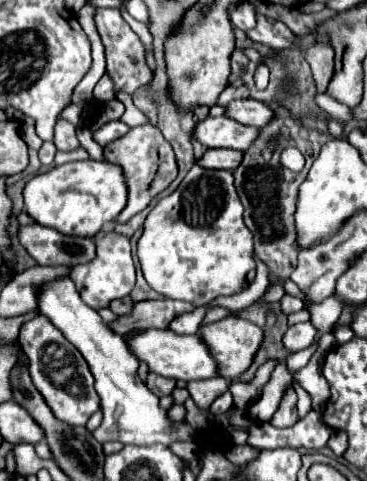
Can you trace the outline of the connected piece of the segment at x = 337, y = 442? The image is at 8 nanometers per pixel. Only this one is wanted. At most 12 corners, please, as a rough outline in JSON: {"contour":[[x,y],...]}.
{"contour":[[334,432],[328,446],[336,456],[342,456],[348,448],[346,432]]}

